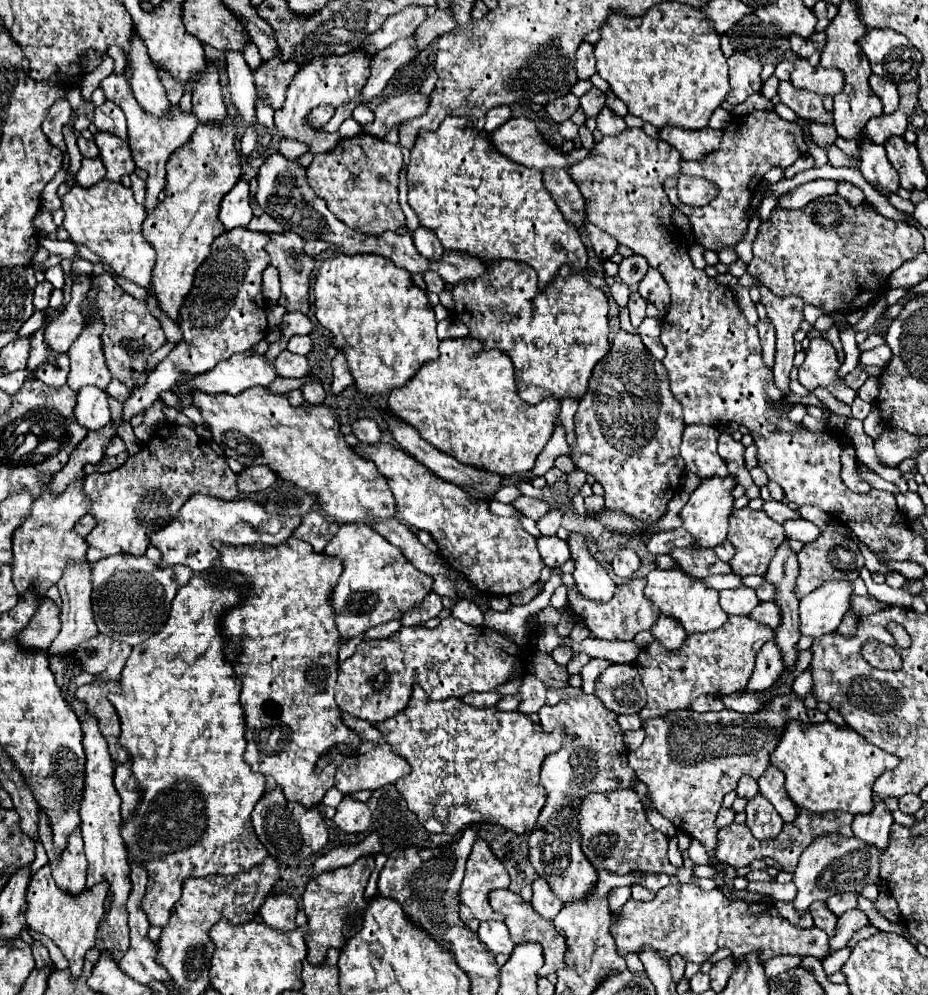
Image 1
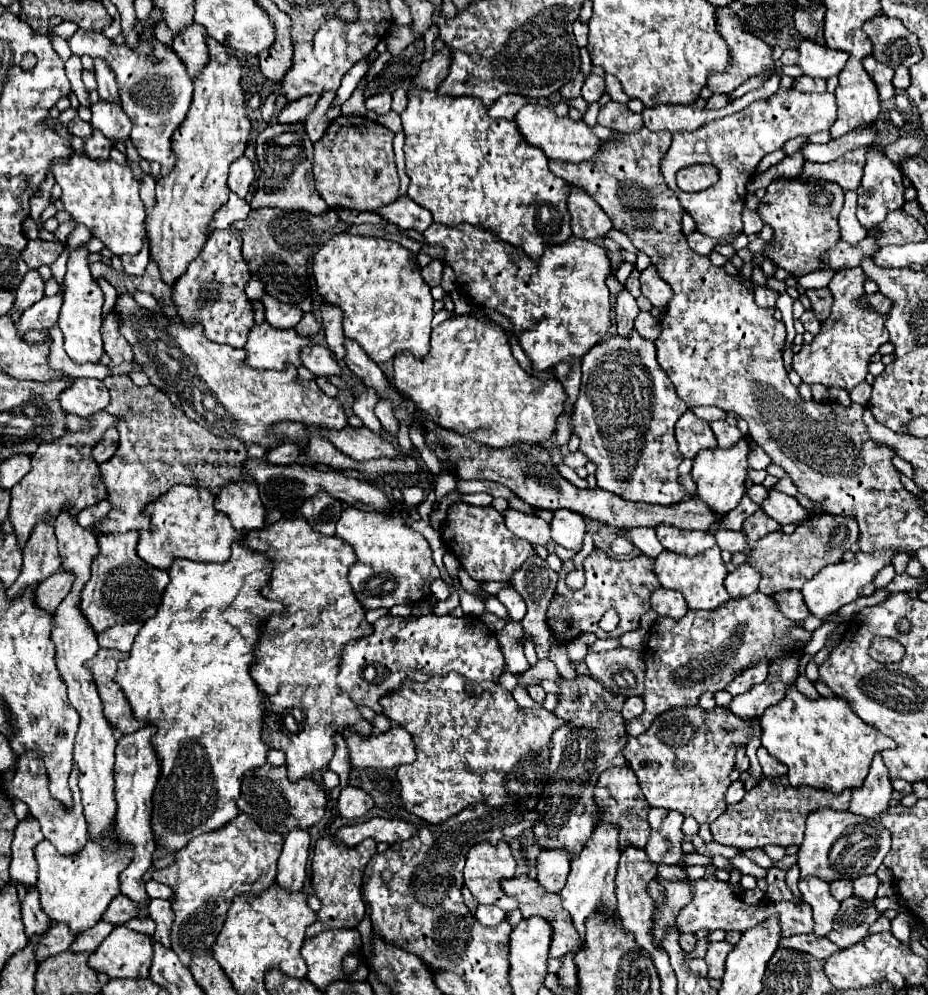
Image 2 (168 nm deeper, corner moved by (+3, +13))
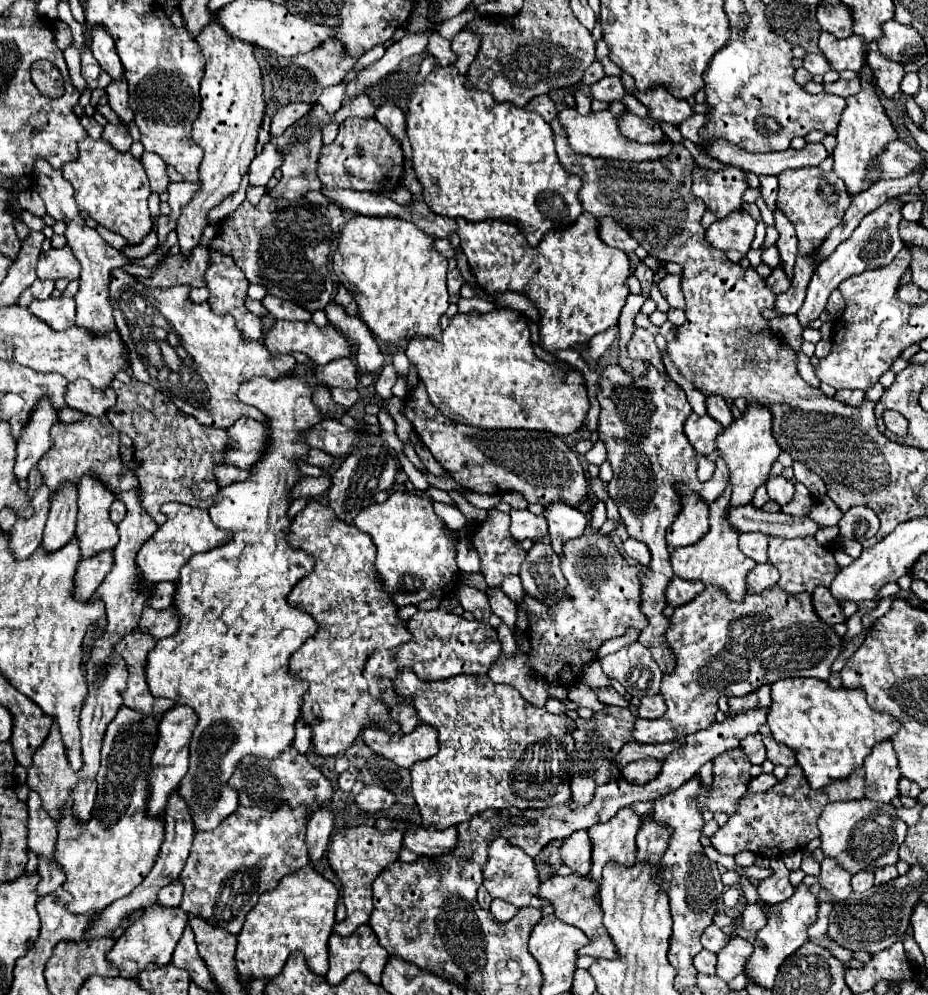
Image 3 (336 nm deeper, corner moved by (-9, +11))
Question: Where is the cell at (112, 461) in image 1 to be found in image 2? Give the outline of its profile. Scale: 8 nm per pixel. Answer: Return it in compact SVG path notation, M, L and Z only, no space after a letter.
M109 428L109 430L105 432L103 440L99 440L99 442L95 444L95 448L93 448L93 458L95 458L95 462L101 464L101 462L109 460L109 458L115 454L117 446L119 446L119 432L117 432L117 428Z

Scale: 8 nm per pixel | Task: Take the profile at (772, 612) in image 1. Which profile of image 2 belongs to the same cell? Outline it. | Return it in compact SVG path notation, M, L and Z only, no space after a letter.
M785 590L783 594L775 594L773 598L775 598L779 610L781 610L789 620L801 622L801 620L805 620L805 618L809 616L809 610L807 610L807 606L805 606L805 602L803 602L801 592L797 592L797 590Z

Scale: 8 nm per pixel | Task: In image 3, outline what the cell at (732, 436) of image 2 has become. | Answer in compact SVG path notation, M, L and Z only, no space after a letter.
M707 396L705 404L707 404L707 414L711 414L711 418L715 418L721 426L733 422L733 414L721 396Z

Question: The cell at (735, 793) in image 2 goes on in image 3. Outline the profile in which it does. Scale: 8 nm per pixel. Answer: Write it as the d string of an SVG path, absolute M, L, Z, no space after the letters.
M769 772L769 774L761 774L761 776L757 776L757 778L753 778L751 782L749 782L749 790L751 792L765 792L765 790L769 790L769 788L773 788L777 784L777 778L775 778L775 774L773 772Z

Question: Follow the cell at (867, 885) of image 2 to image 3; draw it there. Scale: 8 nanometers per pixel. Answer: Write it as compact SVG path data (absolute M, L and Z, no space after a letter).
M887 866L887 868L877 868L875 870L875 884L885 884L889 880L893 880L897 874L897 868L895 866Z

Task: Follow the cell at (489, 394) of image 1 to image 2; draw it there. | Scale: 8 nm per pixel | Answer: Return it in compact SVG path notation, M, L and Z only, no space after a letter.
M473 314L451 318L431 332L431 350L423 360L415 360L409 354L397 354L393 360L393 386L407 396L415 406L427 414L437 426L455 430L461 436L469 436L491 448L513 446L519 442L543 444L555 432L555 420L563 412L565 392L563 386L553 380L541 380L529 376L511 354L509 340L499 326L479 322Z

